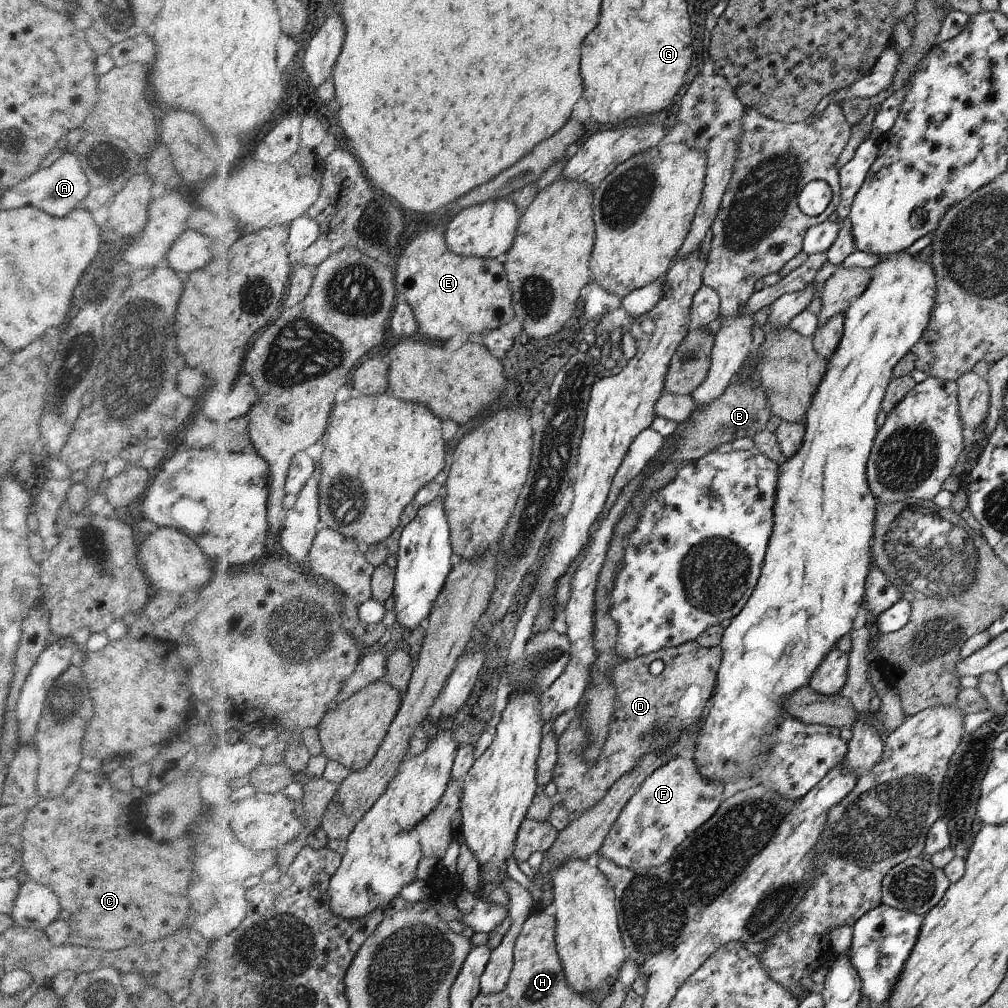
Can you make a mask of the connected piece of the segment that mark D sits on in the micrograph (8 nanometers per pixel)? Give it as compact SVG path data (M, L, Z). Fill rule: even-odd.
M697 641L677 647L640 655L635 659L620 660L613 671L617 690L615 712L611 719L609 738L596 763L589 765L583 758L587 745L588 730L580 722L580 704L567 729L559 737L557 763L552 781L557 786L557 800L572 816L578 816L605 798L608 788L626 772L632 770L645 754L665 749L696 721L705 720L712 697L714 684L721 671L723 650L719 646L704 648ZM662 660L664 670L660 675L650 674L650 664Z

